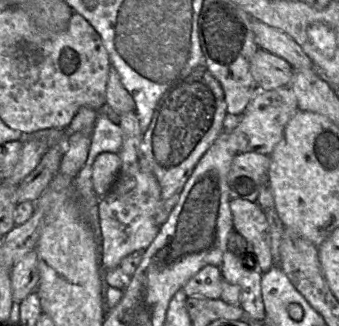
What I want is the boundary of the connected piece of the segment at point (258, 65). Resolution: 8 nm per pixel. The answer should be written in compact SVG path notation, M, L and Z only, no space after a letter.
M259 48L251 59L251 73L258 87L272 90L289 86L294 68L284 58Z

